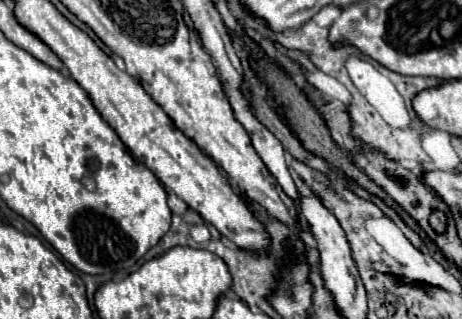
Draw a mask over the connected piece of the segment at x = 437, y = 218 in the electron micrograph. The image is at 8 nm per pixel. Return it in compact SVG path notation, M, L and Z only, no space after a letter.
M432 210L430 226L436 230L436 234L444 234L446 232L446 214L442 210Z

